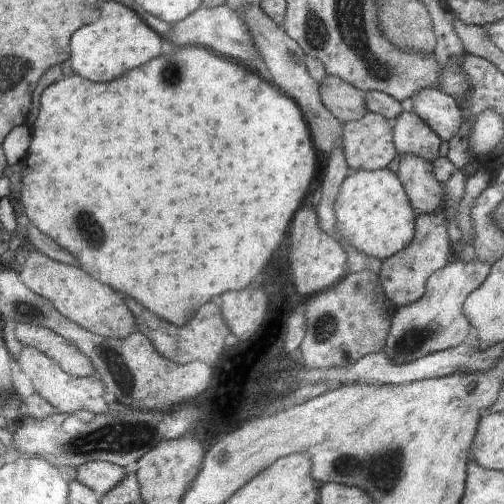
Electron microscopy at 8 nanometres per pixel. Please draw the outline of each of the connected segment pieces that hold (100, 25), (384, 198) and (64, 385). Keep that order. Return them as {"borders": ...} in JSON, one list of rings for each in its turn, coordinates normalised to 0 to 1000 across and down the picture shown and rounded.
{"borders":[[[[194,4],[194,40],[175,52],[163,54],[143,71],[143,115],[135,143],[171,151],[175,159],[226,159],[254,139],[290,127],[298,115],[310,115],[321,99],[317,71],[298,60],[274,32],[266,18],[250,16],[236,4]]],[[[772,335],[696,339],[663,403],[667,464],[702,496],[756,520],[806,492],[821,468],[821,425],[794,351]]],[[[46,687],[44,694],[36,698],[32,718],[40,722],[44,738],[60,748],[67,778],[93,794],[111,819],[137,823],[149,817],[175,815],[187,821],[210,821],[214,802],[202,790],[206,786],[206,762],[202,762],[200,748],[139,746],[113,716],[103,714],[97,706],[87,706],[83,698],[63,690],[63,687]]]]}

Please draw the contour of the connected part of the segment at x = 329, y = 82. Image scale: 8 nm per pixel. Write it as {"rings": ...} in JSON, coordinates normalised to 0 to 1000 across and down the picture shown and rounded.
{"rings":[[[643,151],[635,163],[639,206],[679,244],[714,238],[726,226],[722,181],[667,151]]]}

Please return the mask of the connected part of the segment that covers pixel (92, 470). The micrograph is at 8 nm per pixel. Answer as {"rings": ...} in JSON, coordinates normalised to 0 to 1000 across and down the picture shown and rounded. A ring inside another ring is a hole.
{"rings":[[[183,913],[177,919],[157,923],[151,952],[202,986],[220,976],[222,968],[232,968],[258,933],[214,915]]]}

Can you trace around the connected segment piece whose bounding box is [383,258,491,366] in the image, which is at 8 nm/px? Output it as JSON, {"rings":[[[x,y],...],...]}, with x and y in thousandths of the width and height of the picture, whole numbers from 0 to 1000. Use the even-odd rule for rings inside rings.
{"rings":[[[917,512],[885,526],[853,546],[843,587],[825,599],[802,607],[786,607],[782,619],[782,667],[774,667],[774,683],[764,683],[762,702],[778,722],[810,722],[833,714],[851,702],[901,690],[925,675],[937,645],[923,621],[923,597],[970,548],[974,522],[946,512],[921,520]]]}

